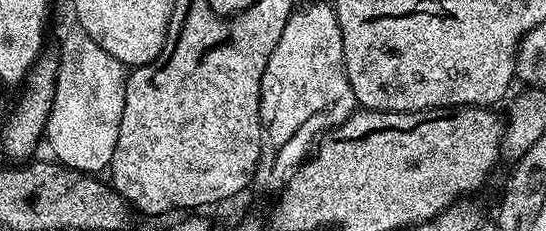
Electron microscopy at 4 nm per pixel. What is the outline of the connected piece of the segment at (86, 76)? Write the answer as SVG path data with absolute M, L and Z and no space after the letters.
M78 26L66 32L57 57L58 80L47 121L46 143L52 148L54 159L67 169L99 174L110 167L117 144L125 106L126 69Z

